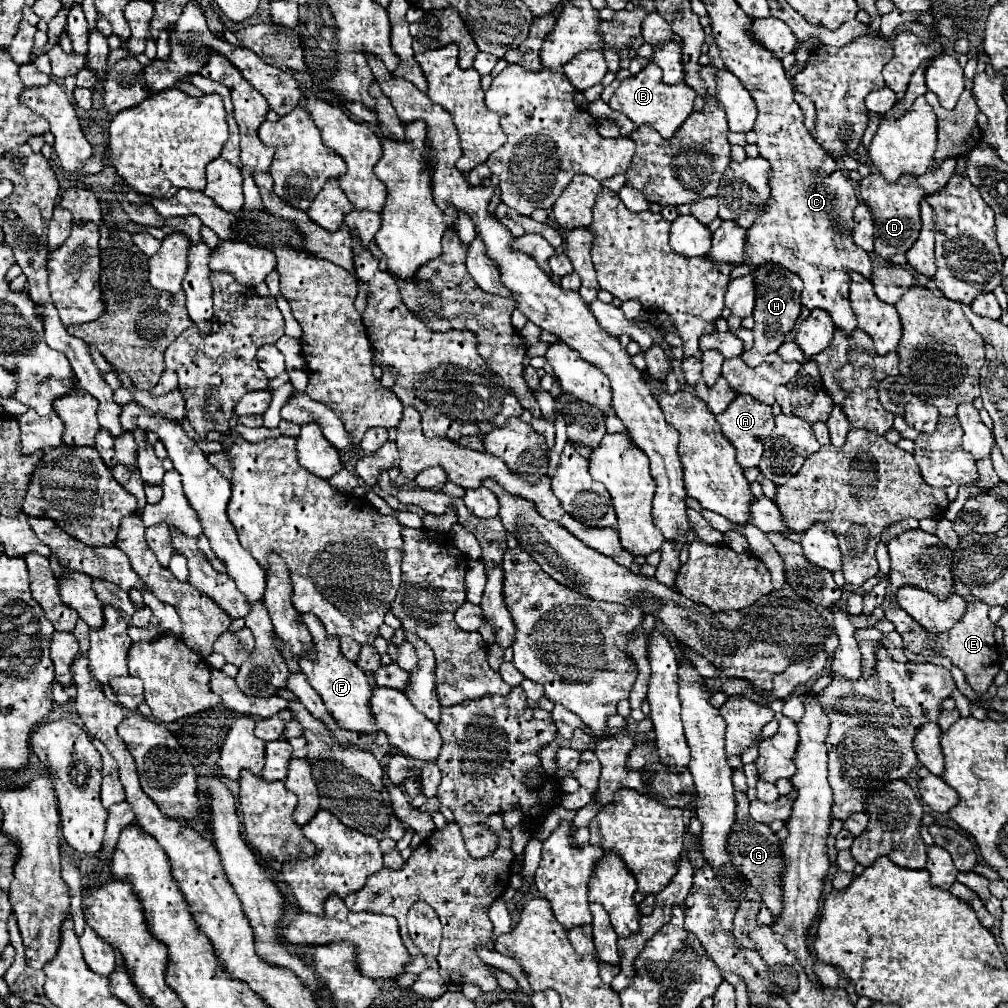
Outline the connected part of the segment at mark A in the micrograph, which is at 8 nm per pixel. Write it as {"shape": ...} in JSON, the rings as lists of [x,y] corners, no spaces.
{"shape":[[[738,394],[732,404],[716,416],[716,422],[722,428],[722,434],[732,442],[732,446],[736,448],[736,460],[742,468],[752,468],[760,462],[762,450],[764,450],[764,440],[770,436],[770,432],[774,430],[774,416],[772,416],[772,408],[754,400],[750,394]]]}

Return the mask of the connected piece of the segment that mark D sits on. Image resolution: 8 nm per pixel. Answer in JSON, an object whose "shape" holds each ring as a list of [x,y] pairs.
{"shape":[[[870,174],[860,180],[860,196],[862,202],[868,204],[874,218],[874,244],[876,244],[874,252],[884,260],[888,260],[898,252],[904,254],[906,250],[910,250],[910,246],[916,242],[920,234],[920,226],[922,226],[920,202],[926,196],[924,188],[918,186],[916,178],[902,176],[896,184],[886,184],[882,176]]]}

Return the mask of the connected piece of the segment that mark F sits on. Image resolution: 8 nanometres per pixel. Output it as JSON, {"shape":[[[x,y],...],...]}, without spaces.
{"shape":[[[300,614],[300,618],[302,618],[300,622],[308,628],[310,636],[312,636],[312,642],[316,646],[314,656],[308,656],[308,654],[304,656],[302,654],[298,658],[300,670],[308,678],[310,686],[320,694],[320,698],[324,700],[324,706],[332,712],[332,716],[336,718],[336,722],[342,728],[374,738],[376,736],[376,732],[374,732],[374,716],[370,716],[370,706],[368,706],[372,690],[370,690],[366,674],[354,662],[344,658],[344,654],[340,650],[340,640],[336,636],[328,636],[324,626],[320,624],[320,620],[314,614]]]}

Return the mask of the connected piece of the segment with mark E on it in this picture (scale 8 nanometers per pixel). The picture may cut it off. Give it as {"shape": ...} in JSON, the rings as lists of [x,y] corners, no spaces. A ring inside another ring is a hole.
{"shape":[[[978,602],[968,604],[964,616],[946,632],[932,632],[932,630],[922,628],[902,608],[886,610],[886,620],[890,620],[896,626],[896,632],[902,636],[904,646],[910,652],[922,654],[922,656],[946,656],[946,658],[950,658],[952,664],[964,672],[972,690],[978,694],[984,694],[988,690],[988,686],[994,682],[994,676],[1000,672],[1000,664],[1002,664],[1000,648],[994,640],[996,626],[990,622],[988,610],[990,610],[988,604],[978,604]]]}

